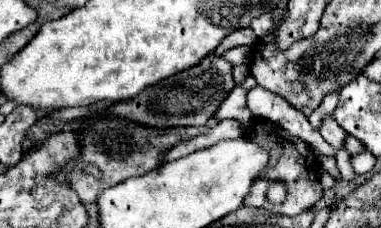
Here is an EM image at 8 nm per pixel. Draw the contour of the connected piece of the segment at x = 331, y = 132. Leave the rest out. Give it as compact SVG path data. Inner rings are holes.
M326 116L322 120L322 126L318 128L322 138L332 146L332 148L340 148L344 144L344 136L346 132L342 132L342 128L338 128L338 122L332 120L332 116Z

